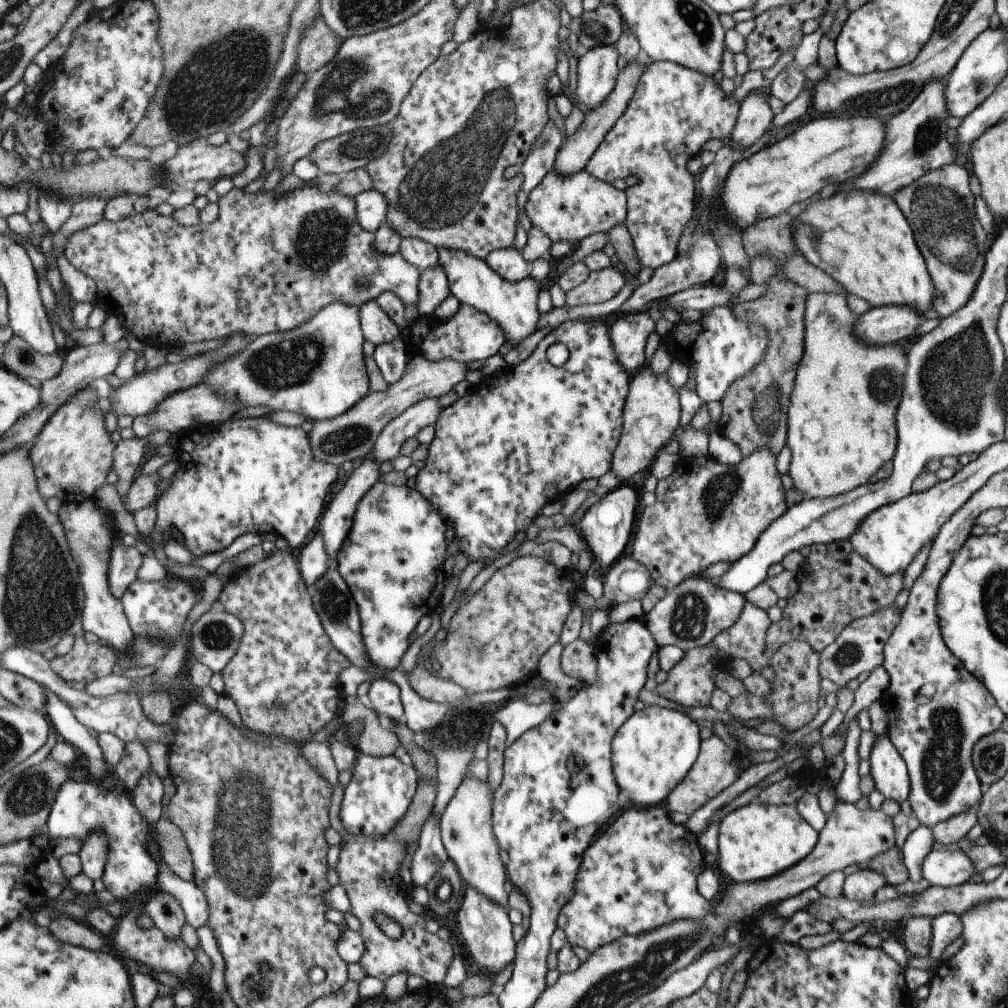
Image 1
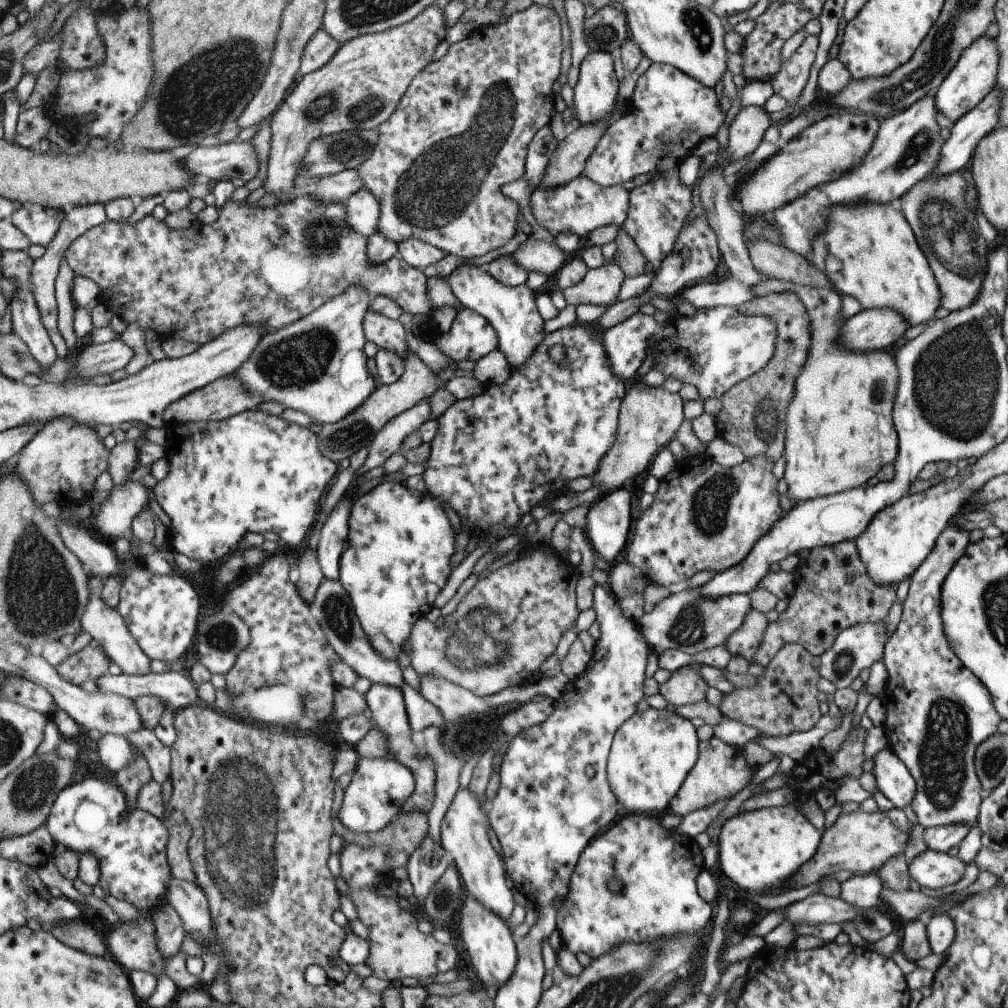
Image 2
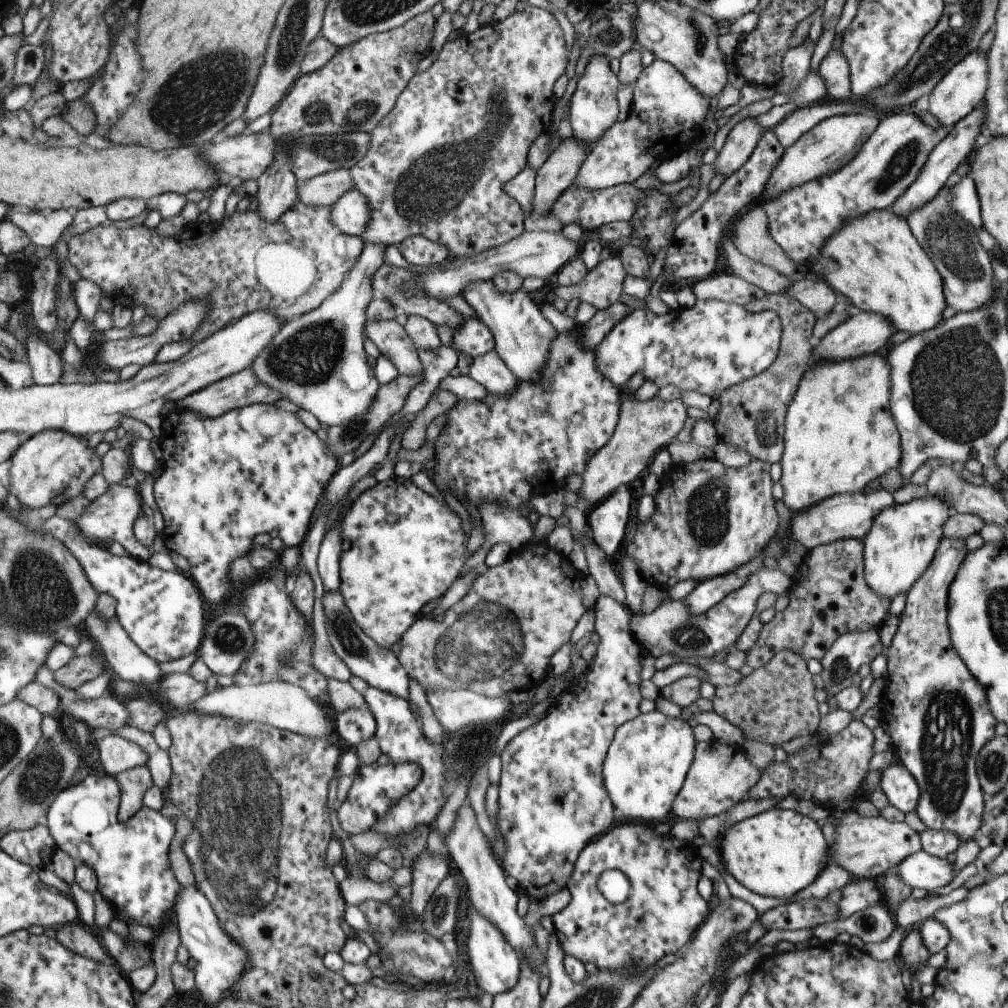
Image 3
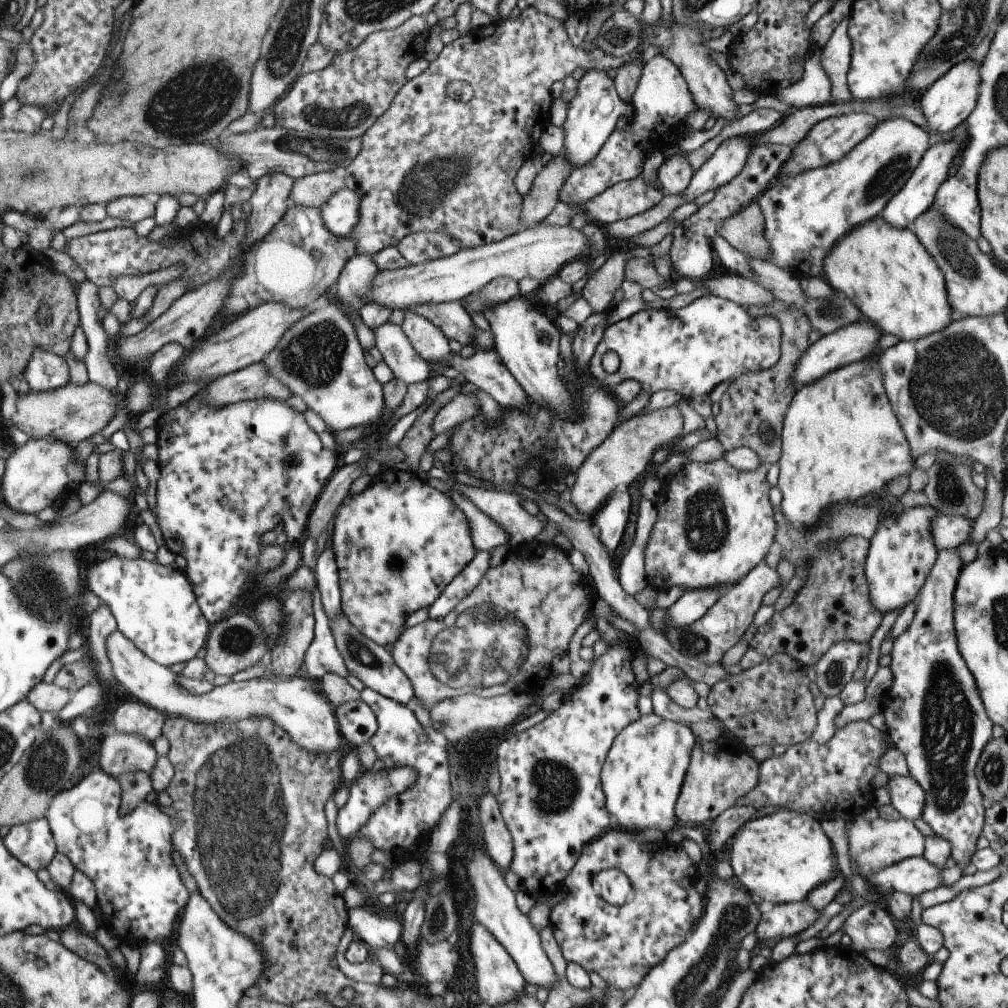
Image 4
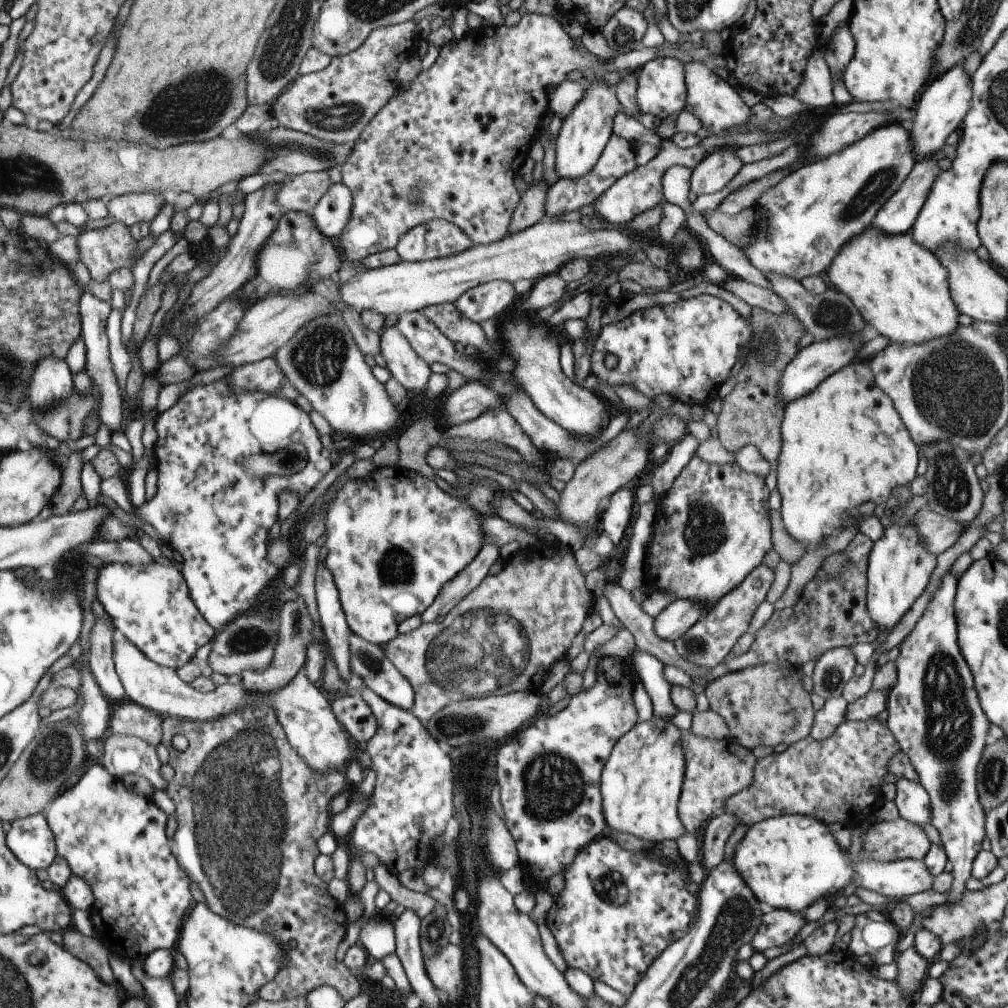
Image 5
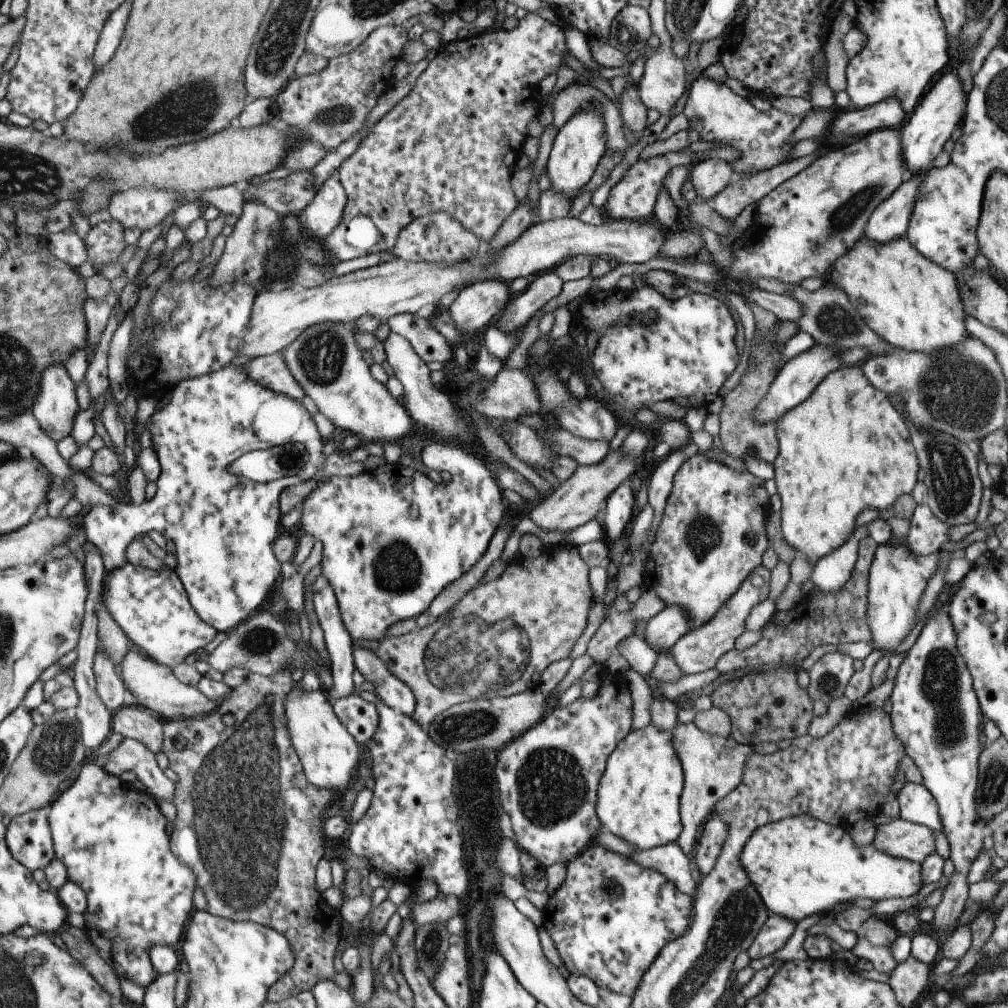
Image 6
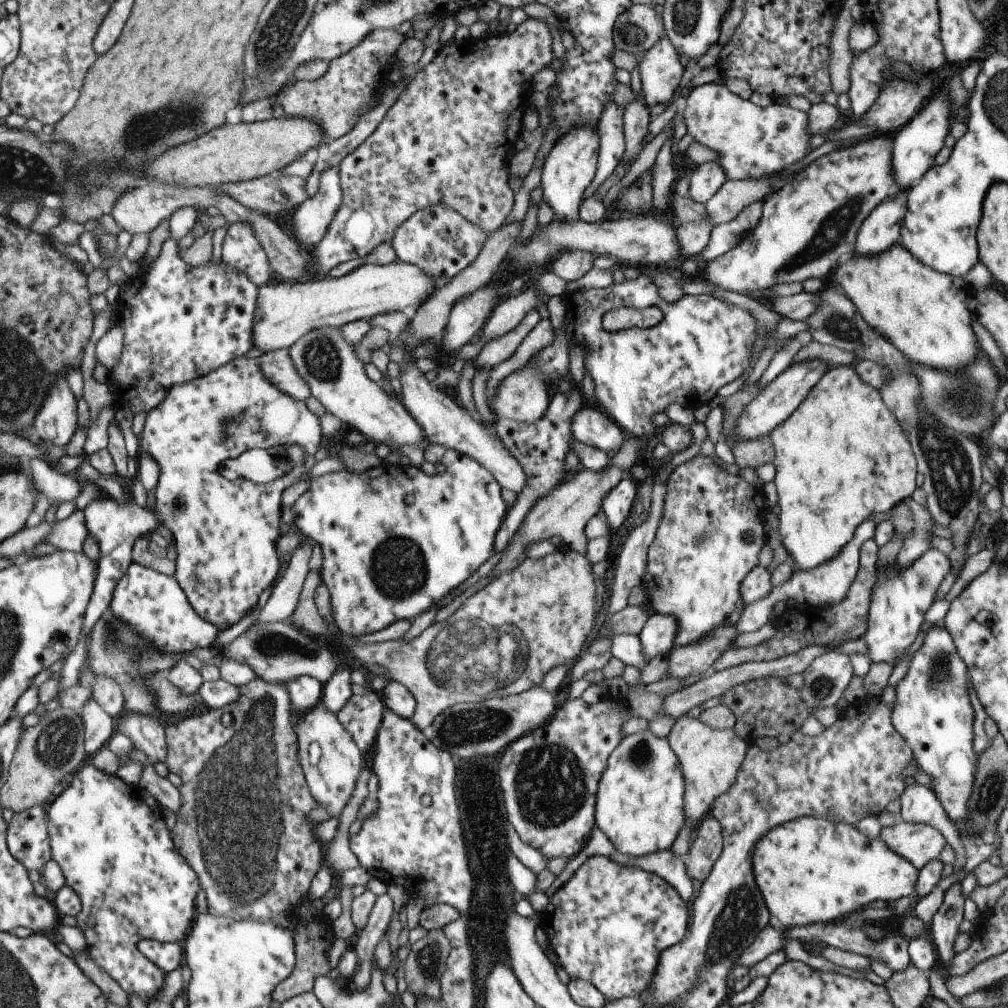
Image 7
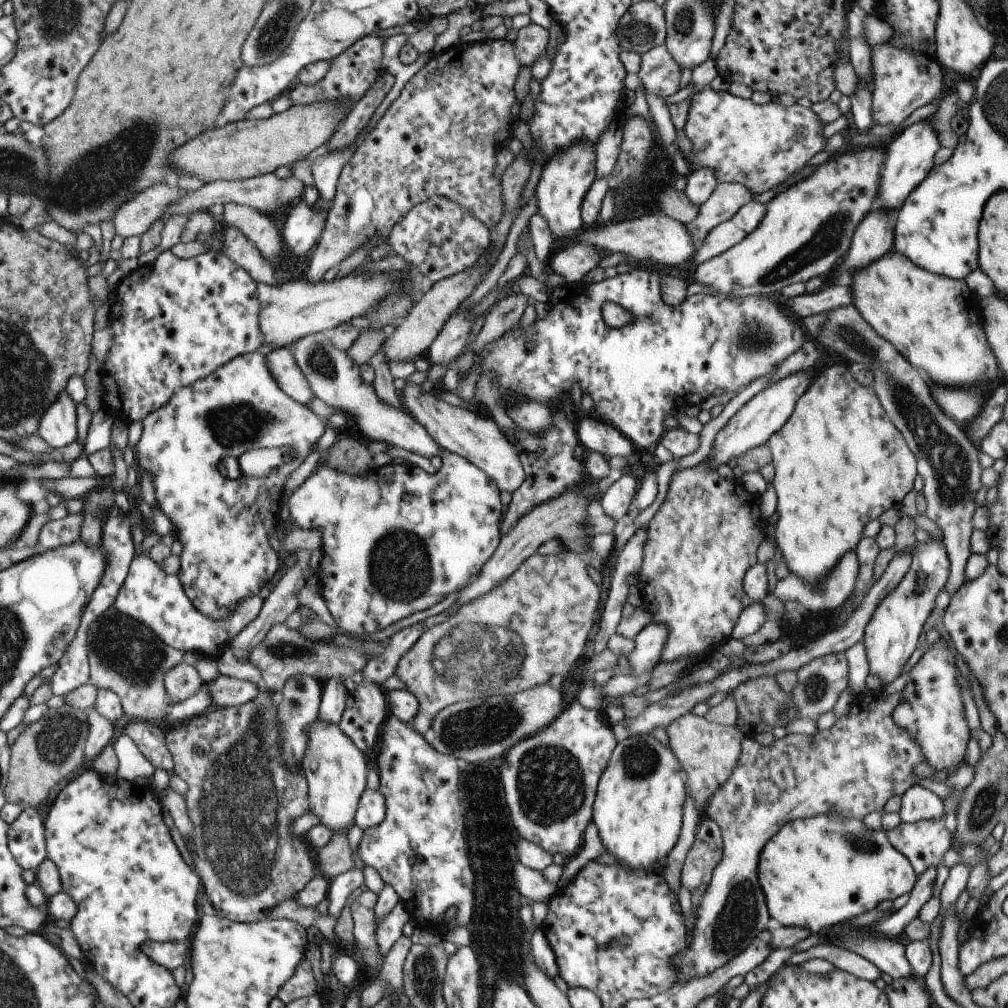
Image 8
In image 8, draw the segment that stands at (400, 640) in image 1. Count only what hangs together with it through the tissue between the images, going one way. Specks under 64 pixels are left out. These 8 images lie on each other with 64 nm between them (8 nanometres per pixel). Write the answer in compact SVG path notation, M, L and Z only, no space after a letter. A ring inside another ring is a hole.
M442 448L439 458L442 464L434 474L427 474L421 468L407 462L393 465L390 463L381 468L374 468L361 477L337 473L328 467L321 466L314 469L311 476L295 489L286 501L289 506L287 512L290 520L293 521L293 526L299 526L302 529L317 527L320 529L322 556L315 571L318 588L335 626L343 629L344 632L355 635L372 633L416 612L431 608L447 595L465 586L469 578L478 574L483 564L493 555L500 540L500 522L503 514L496 485L479 468L472 466L457 454Z

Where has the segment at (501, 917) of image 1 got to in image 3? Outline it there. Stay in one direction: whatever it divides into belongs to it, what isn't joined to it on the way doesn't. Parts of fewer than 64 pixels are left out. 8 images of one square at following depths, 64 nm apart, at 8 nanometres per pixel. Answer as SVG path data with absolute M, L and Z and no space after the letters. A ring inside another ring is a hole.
M468 903L467 906L469 906L469 912L466 912L468 922L466 947L469 964L472 967L471 970L477 986L485 994L494 997L496 994L513 988L513 984L517 982L517 976L519 976L520 961L517 954L513 952L513 948L507 944L501 930L497 930L489 920L479 916L473 906Z

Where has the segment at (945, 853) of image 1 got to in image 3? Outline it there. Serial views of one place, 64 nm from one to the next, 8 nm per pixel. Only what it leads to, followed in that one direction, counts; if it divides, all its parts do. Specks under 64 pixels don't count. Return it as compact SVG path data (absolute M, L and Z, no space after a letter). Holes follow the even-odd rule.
M919 850L905 857L897 866L897 878L911 889L919 888L929 893L937 886L943 886L953 879L953 863L945 858L929 856Z

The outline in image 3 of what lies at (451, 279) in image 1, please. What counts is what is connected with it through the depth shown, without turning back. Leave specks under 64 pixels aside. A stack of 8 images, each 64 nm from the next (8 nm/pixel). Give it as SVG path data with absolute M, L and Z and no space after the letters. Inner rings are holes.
M485 280L467 286L459 296L492 333L494 351L509 368L511 374L521 382L539 380L543 374L545 358L549 354L547 346L557 336L557 331L541 316L538 305L527 296L527 293L520 289L515 292L497 292L493 282Z

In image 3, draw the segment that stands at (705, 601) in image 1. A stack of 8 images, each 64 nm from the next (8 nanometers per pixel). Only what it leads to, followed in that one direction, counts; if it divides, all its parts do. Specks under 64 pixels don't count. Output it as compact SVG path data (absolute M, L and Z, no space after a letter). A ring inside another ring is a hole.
M765 567L753 572L746 580L743 588L733 590L703 614L689 614L683 598L666 599L649 613L630 615L629 630L643 653L655 659L665 653L677 654L683 658L711 658L721 650L731 650L733 640L743 632L747 622L755 615L755 600L759 595L763 592L773 592L777 596L785 595L792 584L791 576L783 574L780 570Z

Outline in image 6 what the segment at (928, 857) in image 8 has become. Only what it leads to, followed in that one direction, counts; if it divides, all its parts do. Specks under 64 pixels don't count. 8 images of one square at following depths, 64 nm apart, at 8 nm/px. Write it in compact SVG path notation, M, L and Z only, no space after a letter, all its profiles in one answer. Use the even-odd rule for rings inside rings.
M897 817L876 826L871 846L887 856L920 863L935 852L933 834L926 826L911 824Z

